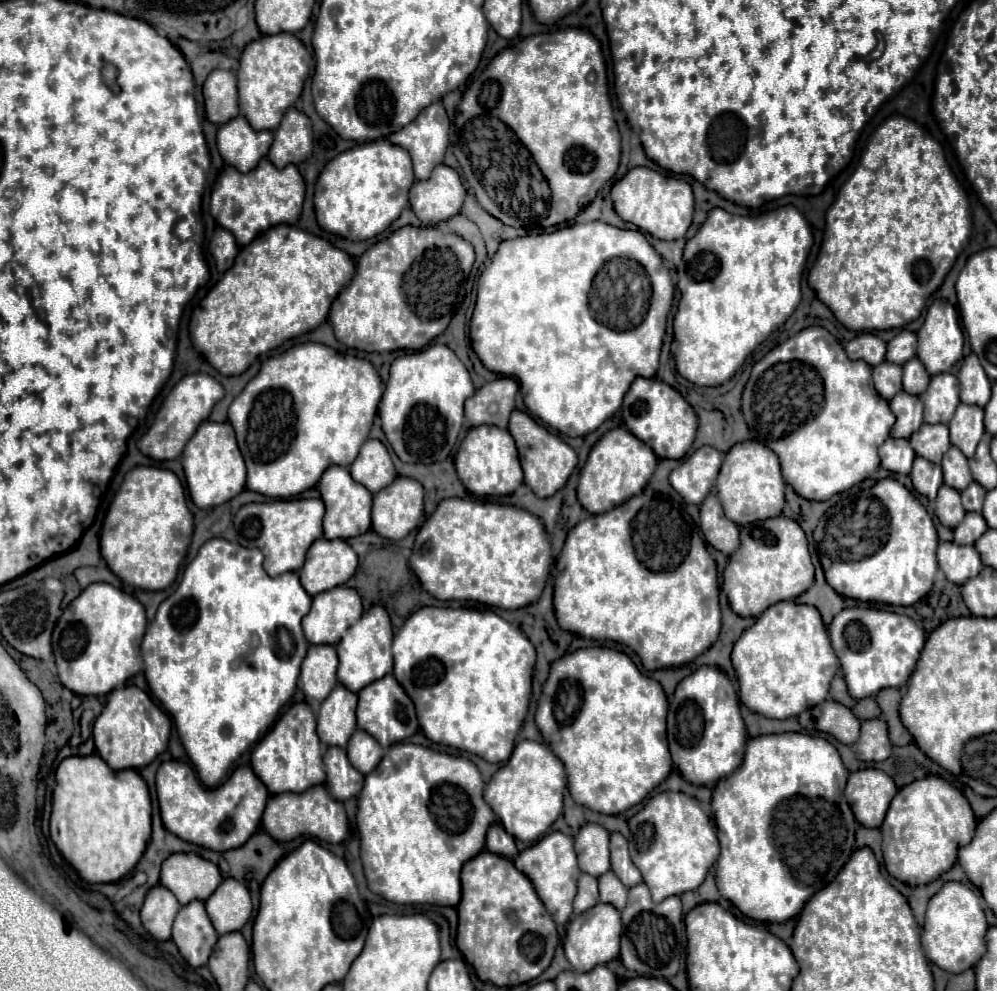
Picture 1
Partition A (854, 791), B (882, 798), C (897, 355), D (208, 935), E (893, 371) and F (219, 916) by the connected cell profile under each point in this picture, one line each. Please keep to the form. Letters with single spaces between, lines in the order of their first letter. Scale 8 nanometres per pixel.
A B
C
D
E
F

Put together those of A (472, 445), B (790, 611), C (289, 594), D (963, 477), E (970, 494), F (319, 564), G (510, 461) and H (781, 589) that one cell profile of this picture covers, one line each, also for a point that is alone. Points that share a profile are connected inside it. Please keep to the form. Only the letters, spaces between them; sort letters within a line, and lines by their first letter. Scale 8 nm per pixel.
A G
B
C
D
E
F
H

